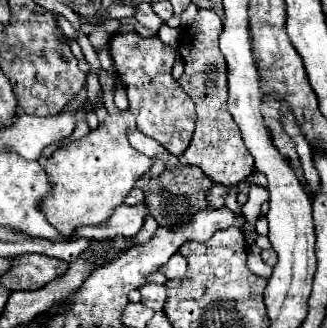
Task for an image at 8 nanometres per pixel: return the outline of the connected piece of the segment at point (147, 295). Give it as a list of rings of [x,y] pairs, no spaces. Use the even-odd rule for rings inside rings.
[[[147,283],[143,285],[141,291],[141,303],[147,305],[149,309],[153,311],[163,311],[163,305],[165,305],[165,285],[155,285],[155,283]]]

